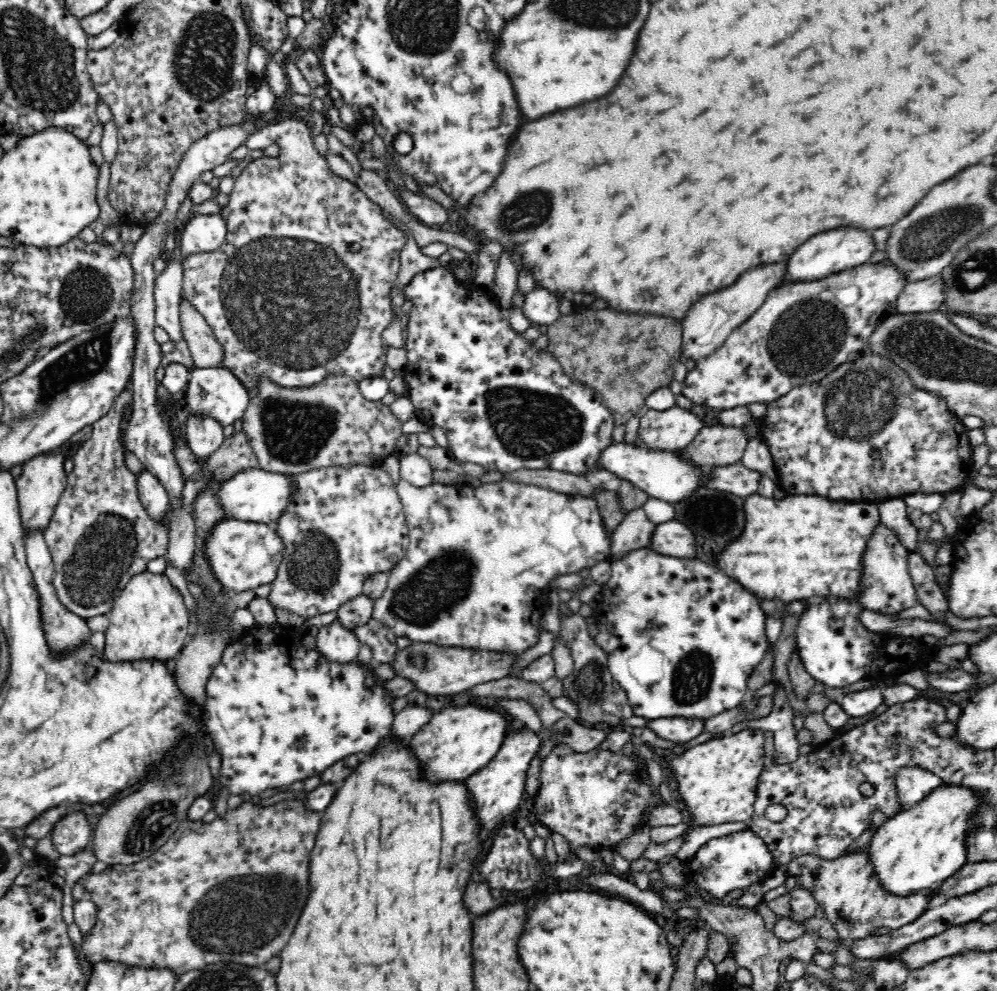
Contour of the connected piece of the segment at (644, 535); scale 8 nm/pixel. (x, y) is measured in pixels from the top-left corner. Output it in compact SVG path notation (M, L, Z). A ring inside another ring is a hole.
M643 507L625 513L622 522L615 528L610 540L610 557L623 557L637 548L648 547L652 532L657 525L648 519Z

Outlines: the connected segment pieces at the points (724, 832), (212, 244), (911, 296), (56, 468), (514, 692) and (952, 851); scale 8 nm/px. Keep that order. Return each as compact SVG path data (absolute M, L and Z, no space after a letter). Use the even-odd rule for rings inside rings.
M728 822L714 826L694 827L689 830L686 837L683 837L682 846L680 846L676 857L681 863L685 864L689 859L695 856L695 852L711 839L729 836L734 832L741 832L748 829L749 824L744 822Z
M221 214L195 216L185 225L180 238L183 257L192 253L212 252L224 244L227 238L227 225Z
M940 275L907 283L896 298L896 314L941 311L946 300L945 283Z
M66 447L53 450L52 453L40 453L30 458L22 465L20 478L15 480L17 488L18 506L20 507L20 521L24 536L30 531L42 531L49 525L67 484L67 473L64 471L64 460L68 457Z
M508 676L484 682L470 688L464 694L480 698L493 696L500 699L528 701L538 711L539 718L545 727L542 732L537 733L542 738L542 742L550 736L552 726L567 716L562 710L554 708L553 700L540 684L527 682L521 676Z
M943 784L908 809L886 818L868 847L870 865L886 891L894 895L924 893L967 863L966 836L978 810L978 794L964 786Z

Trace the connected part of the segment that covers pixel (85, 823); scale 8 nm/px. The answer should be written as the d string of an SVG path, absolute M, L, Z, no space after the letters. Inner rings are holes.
M82 812L68 813L51 830L54 846L64 856L74 856L90 844L92 825Z

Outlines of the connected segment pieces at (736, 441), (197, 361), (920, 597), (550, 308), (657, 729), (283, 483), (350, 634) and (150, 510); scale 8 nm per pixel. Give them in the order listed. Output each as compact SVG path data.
M719 423L699 430L698 436L689 445L677 452L696 465L726 466L741 460L748 442L742 427Z
M188 299L181 300L179 309L183 338L194 360L193 366L220 367L224 360L224 349L216 340L211 326Z
M912 551L908 559L908 572L916 593L917 604L922 604L930 618L941 623L948 612L948 603L942 588L936 581L934 570L918 551Z
M538 285L529 293L525 294L522 306L524 315L532 321L532 326L539 327L541 324L552 324L560 314L560 302L562 296L546 291L544 287Z
M658 718L648 720L645 727L650 728L664 740L683 743L700 736L705 731L705 720L700 718Z
M260 468L242 470L234 475L233 478L225 481L222 486L220 486L220 490L218 490L218 501L220 501L222 509L224 509L225 518L266 523L267 525L276 523L276 520L284 514L284 510L286 510L286 506L290 504L290 498L292 498L292 490L294 490L294 487L292 487L293 481L291 480L291 476L287 473L273 473Z
M334 619L318 631L316 649L333 663L349 663L356 660L362 644L354 631Z
M144 469L138 476L138 496L146 512L154 521L163 521L168 514L170 497L168 491L152 473Z

